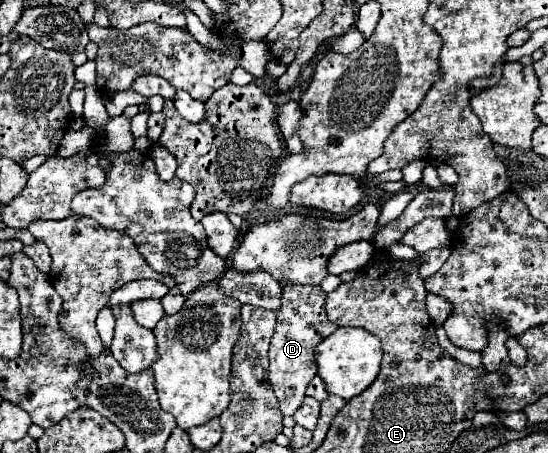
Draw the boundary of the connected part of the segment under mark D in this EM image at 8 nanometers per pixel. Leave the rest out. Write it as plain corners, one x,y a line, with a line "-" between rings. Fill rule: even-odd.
285,283
281,287
281,309
269,349
269,381
279,399
283,415
293,415
305,399
305,389
315,377
315,347
337,329
325,313
325,291
319,285

